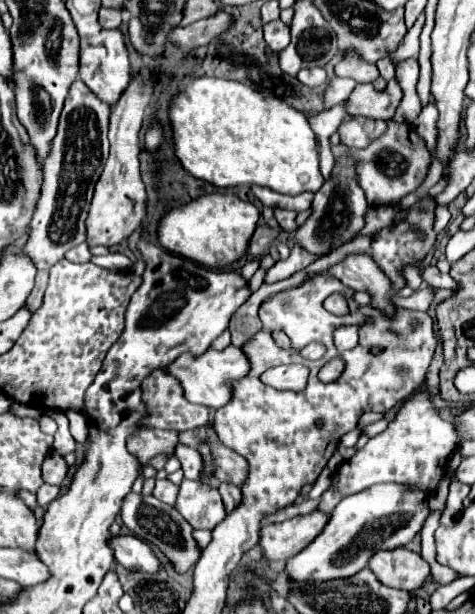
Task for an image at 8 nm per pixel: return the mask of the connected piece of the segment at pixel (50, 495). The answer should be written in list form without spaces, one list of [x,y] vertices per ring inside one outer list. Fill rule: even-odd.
[[[43,484],[41,490],[37,492],[37,502],[39,502],[39,506],[49,506],[49,502],[53,502],[59,494],[61,494],[61,488],[59,486]]]

